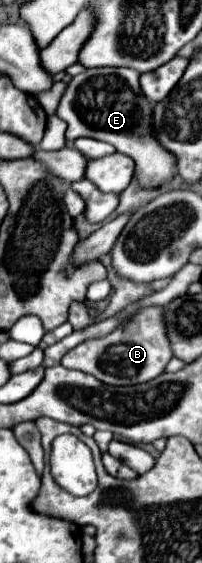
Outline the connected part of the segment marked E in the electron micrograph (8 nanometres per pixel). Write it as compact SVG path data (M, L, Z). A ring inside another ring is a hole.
M97 67L85 69L67 85L57 115L69 125L67 145L73 145L79 137L91 137L105 141L135 161L135 177L143 189L157 189L169 183L177 173L177 157L167 151L155 137L153 127L153 103L143 95L139 85L139 73L131 69Z

